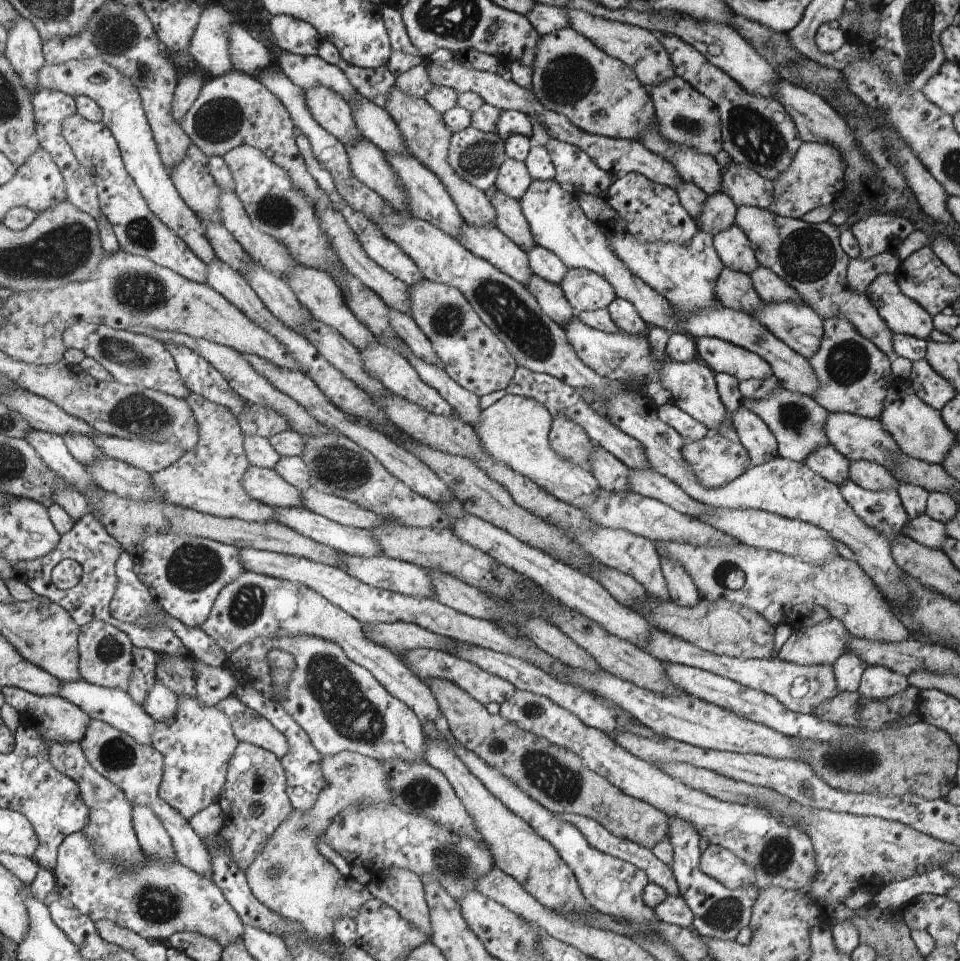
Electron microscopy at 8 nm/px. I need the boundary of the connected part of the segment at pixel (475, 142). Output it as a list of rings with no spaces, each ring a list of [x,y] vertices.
[[[470,125],[460,132],[453,133],[451,138],[451,147],[448,149],[448,164],[451,164],[460,178],[464,178],[468,184],[480,188],[482,192],[495,186],[499,176],[499,168],[504,160],[508,159],[506,141],[498,135],[498,132],[487,133]]]

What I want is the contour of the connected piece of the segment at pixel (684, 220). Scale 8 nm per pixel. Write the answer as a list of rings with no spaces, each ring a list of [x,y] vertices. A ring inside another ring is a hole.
[[[641,174],[619,175],[608,188],[606,200],[626,223],[627,230],[640,242],[686,244],[699,231],[695,220],[686,212],[678,193],[673,188],[652,182]]]

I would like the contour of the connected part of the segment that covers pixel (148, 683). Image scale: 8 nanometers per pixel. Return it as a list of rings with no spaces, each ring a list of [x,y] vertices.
[[[132,647],[132,676],[128,684],[128,694],[136,704],[144,706],[146,694],[154,688],[156,681],[157,656],[152,649],[148,647]]]

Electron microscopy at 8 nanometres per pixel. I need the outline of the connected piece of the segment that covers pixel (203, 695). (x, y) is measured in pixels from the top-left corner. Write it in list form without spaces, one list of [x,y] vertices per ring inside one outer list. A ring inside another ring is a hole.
[[[195,659],[194,664],[198,672],[195,697],[202,706],[215,707],[222,699],[233,694],[238,682],[227,666],[206,666],[200,659]]]

